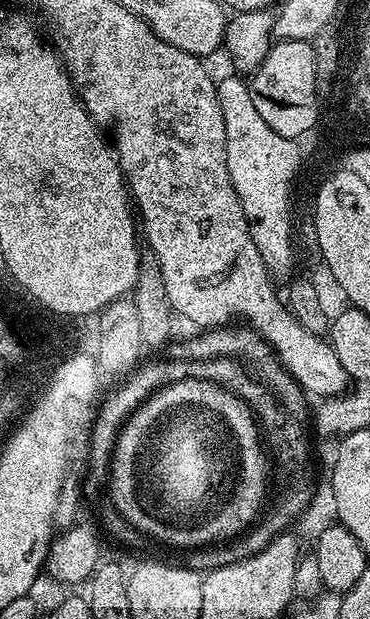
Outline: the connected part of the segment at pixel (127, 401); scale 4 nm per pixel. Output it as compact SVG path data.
M248 325L212 328L202 334L200 339L202 354L199 359L150 358L132 368L129 375L104 392L98 402L97 414L94 415L90 449L85 463L88 467L81 484L86 504L93 507L92 518L98 530L105 535L109 533L115 542L127 549L141 548L143 543L146 543L147 537L135 530L115 509L114 502L109 499L108 494L110 461L121 426L139 404L169 383L185 379L224 381L224 384L251 408L264 444L271 454L274 474L276 471L279 475L273 483L279 487L269 509L267 507L260 519L247 531L222 543L188 548L182 554L184 555L181 559L182 566L198 573L205 573L215 568L222 568L223 565L246 560L247 557L262 552L277 535L288 532L294 521L304 517L313 503L317 489L313 479L315 471L309 441L311 407L307 405L304 388L278 361L273 347Z

